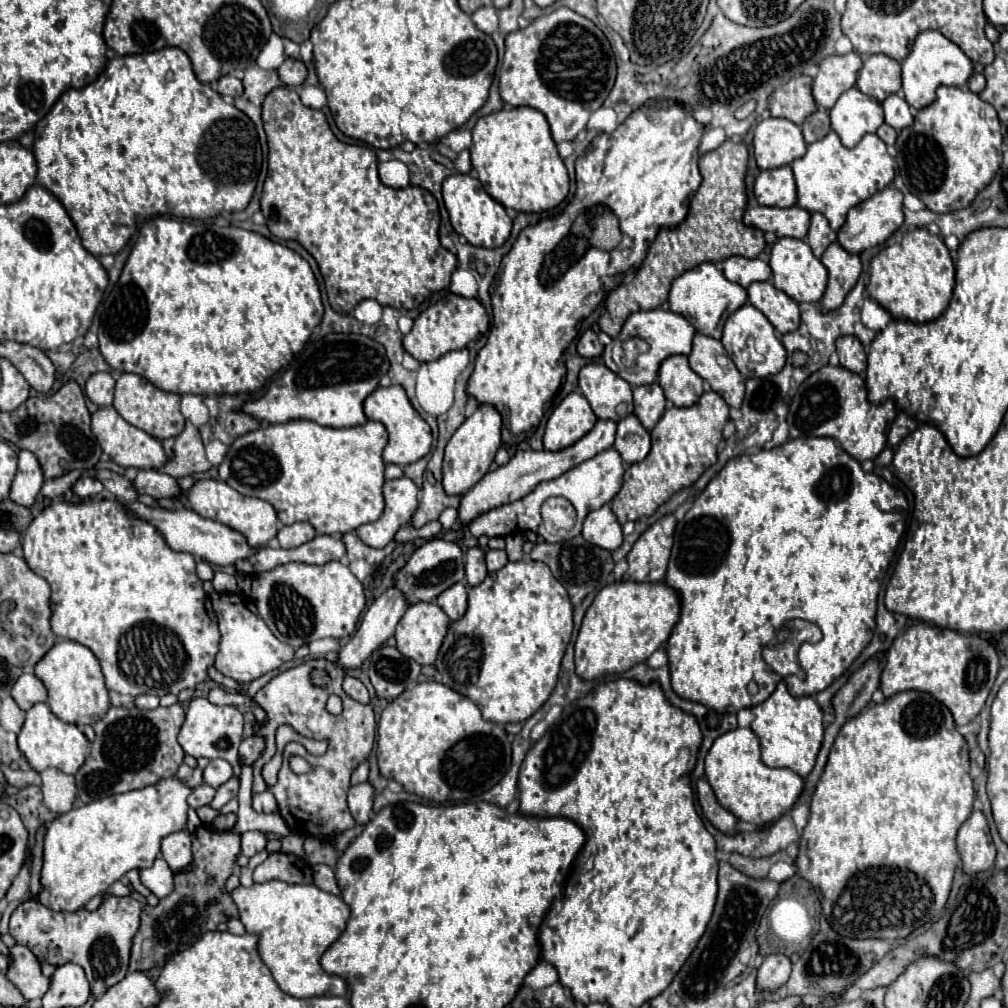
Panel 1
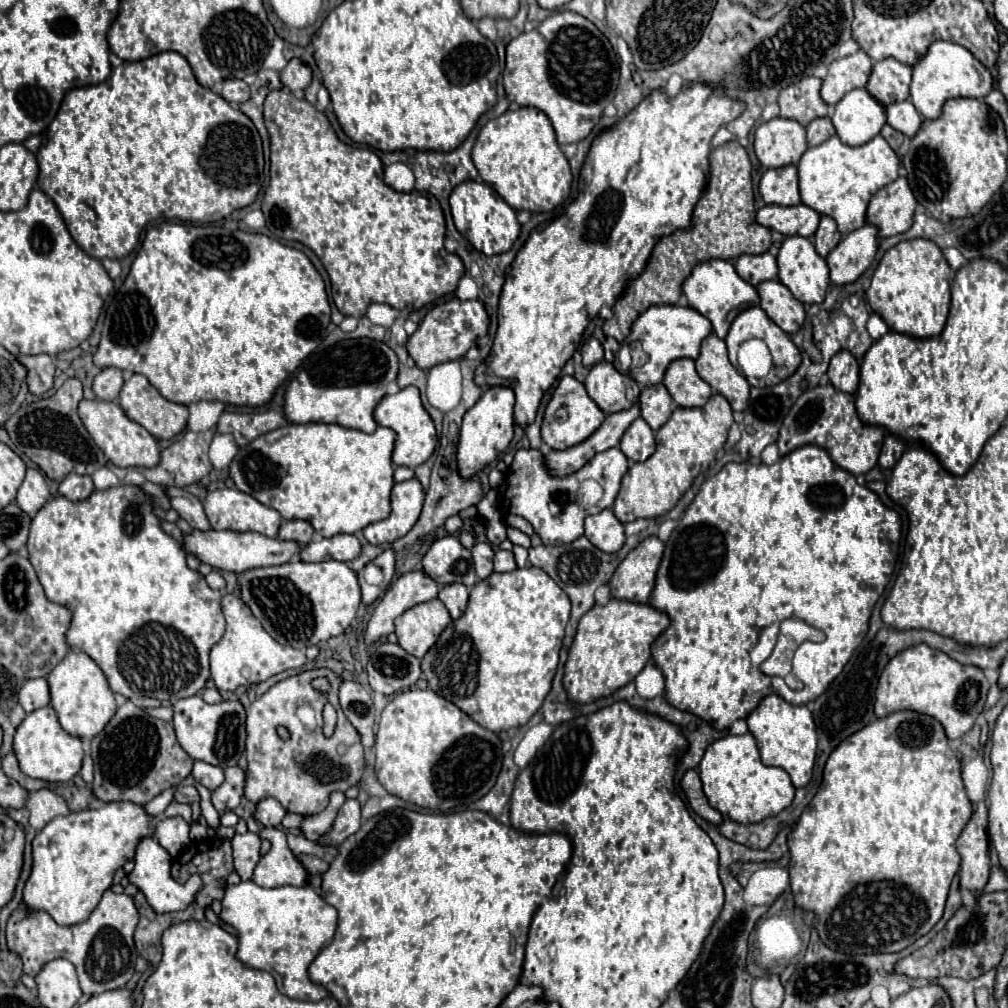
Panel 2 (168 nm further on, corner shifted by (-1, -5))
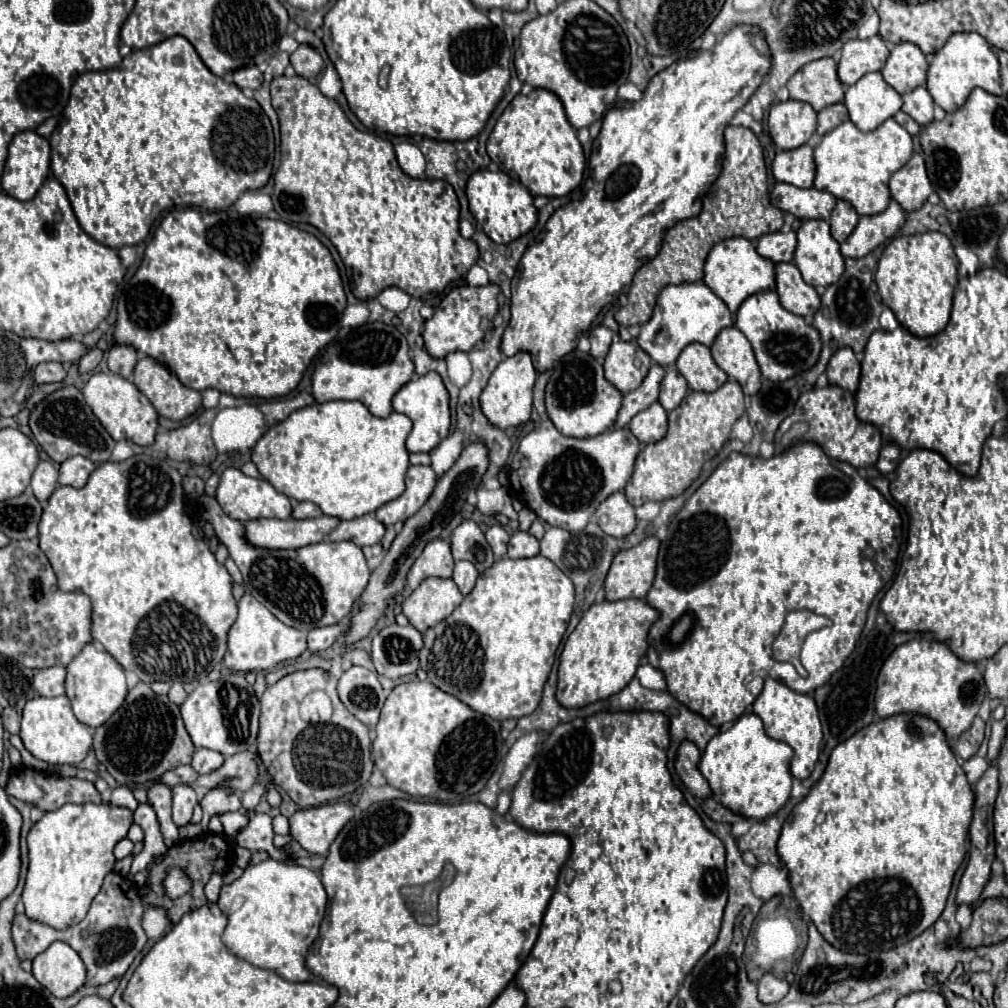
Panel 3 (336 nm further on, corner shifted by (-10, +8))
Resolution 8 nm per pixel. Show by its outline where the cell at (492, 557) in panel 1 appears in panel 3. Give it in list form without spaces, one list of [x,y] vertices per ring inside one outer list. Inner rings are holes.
[[[516,531],[510,537],[510,545],[508,545],[508,555],[512,559],[520,559],[520,557],[534,557],[540,553],[540,541],[530,535],[528,531]]]

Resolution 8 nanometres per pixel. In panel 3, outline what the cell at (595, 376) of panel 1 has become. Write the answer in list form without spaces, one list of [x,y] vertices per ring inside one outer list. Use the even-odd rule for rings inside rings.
[[[620,339],[612,343],[604,359],[604,375],[622,393],[628,393],[644,381],[650,365],[652,359],[640,345]]]

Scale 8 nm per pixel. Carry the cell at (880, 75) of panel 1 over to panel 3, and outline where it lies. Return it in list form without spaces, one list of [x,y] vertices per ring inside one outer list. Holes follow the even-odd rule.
[[[898,43],[890,53],[882,75],[888,85],[904,95],[926,83],[926,71],[928,61],[920,47],[914,43]]]

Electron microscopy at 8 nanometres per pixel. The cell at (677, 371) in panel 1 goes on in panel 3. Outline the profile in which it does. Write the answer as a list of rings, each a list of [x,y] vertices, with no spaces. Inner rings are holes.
[[[690,343],[676,361],[678,371],[686,377],[692,391],[716,391],[728,375],[714,363],[712,353],[702,343]]]

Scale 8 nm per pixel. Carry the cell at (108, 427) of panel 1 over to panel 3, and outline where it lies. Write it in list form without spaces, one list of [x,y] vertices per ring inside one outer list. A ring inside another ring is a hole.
[[[94,373],[88,383],[82,389],[86,403],[94,411],[94,415],[100,419],[104,429],[112,435],[114,441],[120,441],[120,433],[124,433],[128,439],[132,439],[138,445],[152,445],[156,427],[158,427],[158,413],[154,405],[148,401],[148,397],[138,391],[138,387],[114,373]]]

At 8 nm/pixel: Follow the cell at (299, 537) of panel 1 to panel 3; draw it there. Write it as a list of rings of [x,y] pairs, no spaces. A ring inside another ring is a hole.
[[[302,501],[294,507],[294,513],[292,513],[294,519],[310,519],[310,517],[322,517],[322,509],[310,501]]]

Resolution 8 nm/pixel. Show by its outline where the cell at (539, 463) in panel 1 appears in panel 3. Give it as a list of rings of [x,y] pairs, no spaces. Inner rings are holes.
[[[652,363],[642,385],[624,395],[624,403],[622,403],[622,409],[618,413],[618,421],[616,421],[614,429],[626,427],[636,413],[644,411],[646,407],[650,407],[658,399],[658,391],[660,391],[660,383],[664,379],[664,373],[666,373],[666,369],[662,365]]]

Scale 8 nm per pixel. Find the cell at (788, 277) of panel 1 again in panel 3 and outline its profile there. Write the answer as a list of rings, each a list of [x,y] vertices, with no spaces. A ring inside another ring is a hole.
[[[808,219],[800,225],[794,263],[812,287],[830,285],[844,273],[840,243],[830,235],[830,225],[822,219]]]

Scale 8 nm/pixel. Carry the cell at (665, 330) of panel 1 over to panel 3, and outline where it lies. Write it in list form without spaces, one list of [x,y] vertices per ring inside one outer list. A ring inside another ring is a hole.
[[[680,283],[680,285],[668,285],[658,295],[654,315],[648,323],[642,325],[642,331],[638,335],[638,345],[664,367],[674,363],[680,355],[680,351],[688,343],[702,343],[712,345],[716,335],[724,327],[732,327],[732,313],[728,311],[726,303],[704,283]]]

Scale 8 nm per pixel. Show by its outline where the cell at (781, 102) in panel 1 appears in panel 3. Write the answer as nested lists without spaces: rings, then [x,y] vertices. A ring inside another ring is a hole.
[[[832,57],[806,63],[788,81],[788,89],[792,99],[810,103],[814,111],[844,101],[844,85],[836,75],[836,61]]]

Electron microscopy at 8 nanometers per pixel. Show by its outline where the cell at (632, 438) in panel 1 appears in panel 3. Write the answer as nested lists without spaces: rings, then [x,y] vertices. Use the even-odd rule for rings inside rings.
[[[656,401],[648,409],[636,413],[628,425],[628,429],[636,435],[642,445],[660,441],[668,431],[668,413]]]

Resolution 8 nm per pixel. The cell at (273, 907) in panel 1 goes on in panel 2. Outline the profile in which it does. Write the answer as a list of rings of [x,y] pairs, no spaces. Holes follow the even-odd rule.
[[[251,880],[225,888],[221,920],[239,932],[237,958],[257,970],[269,972],[281,994],[295,1000],[323,1000],[329,992],[309,980],[309,964],[333,940],[337,910],[311,886],[261,888]]]

